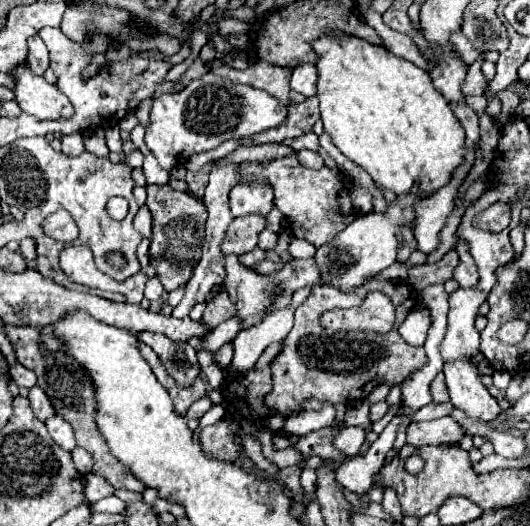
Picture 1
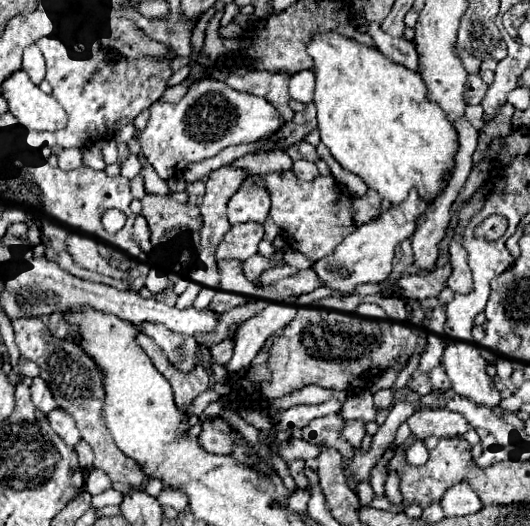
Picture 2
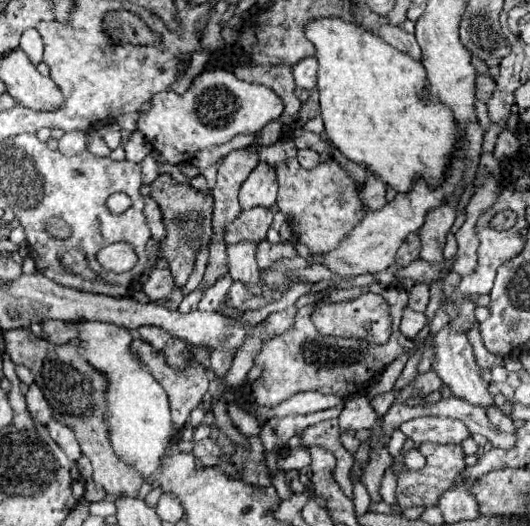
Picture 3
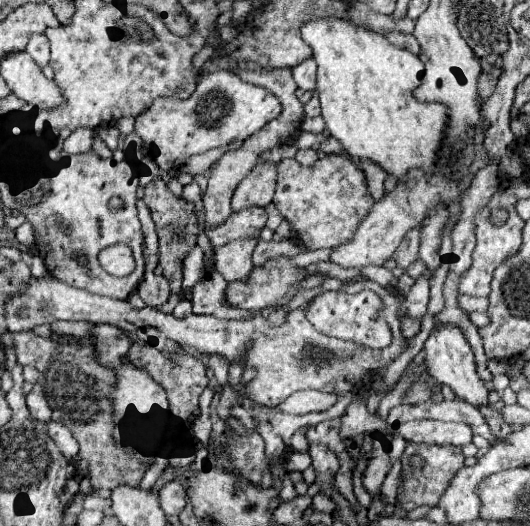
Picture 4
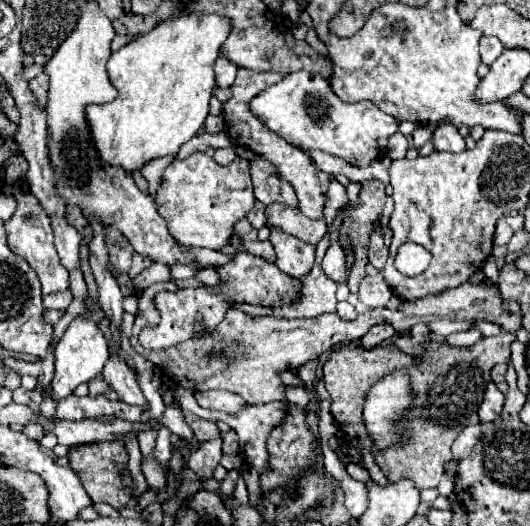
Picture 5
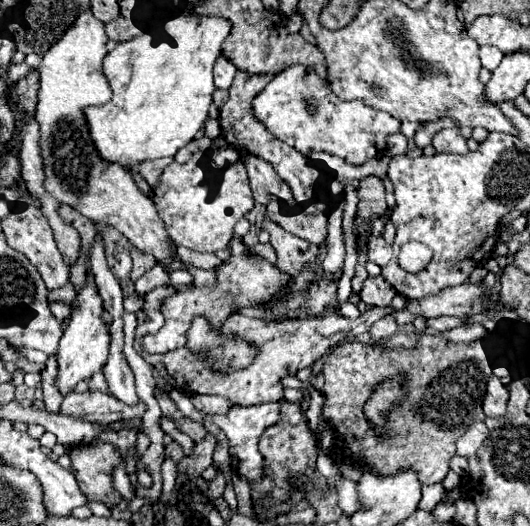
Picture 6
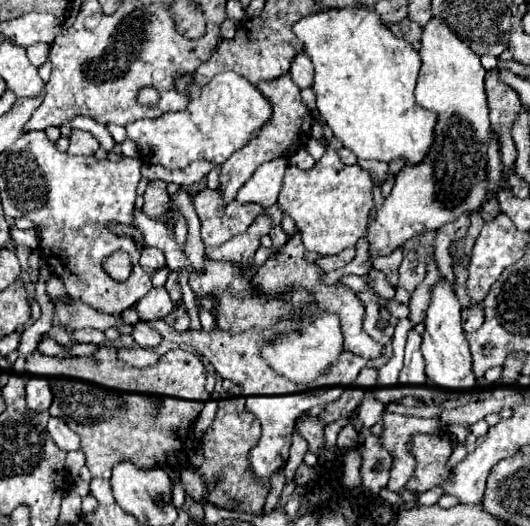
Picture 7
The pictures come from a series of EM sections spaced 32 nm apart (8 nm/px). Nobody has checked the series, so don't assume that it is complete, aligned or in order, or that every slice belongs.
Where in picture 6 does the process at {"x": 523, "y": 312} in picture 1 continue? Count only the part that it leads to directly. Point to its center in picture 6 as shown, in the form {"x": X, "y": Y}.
{"x": 3, "y": 292}

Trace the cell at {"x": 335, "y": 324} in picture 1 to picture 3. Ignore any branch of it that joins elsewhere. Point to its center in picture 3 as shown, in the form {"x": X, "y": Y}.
{"x": 367, "y": 317}

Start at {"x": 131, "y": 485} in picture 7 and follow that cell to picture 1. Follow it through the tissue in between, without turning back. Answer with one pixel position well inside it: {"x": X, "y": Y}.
{"x": 144, "y": 521}

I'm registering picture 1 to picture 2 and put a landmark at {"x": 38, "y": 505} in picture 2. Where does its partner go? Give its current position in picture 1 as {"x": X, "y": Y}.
{"x": 36, "y": 511}

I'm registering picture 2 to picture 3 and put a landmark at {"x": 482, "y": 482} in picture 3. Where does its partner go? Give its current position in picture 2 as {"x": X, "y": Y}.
{"x": 485, "y": 475}

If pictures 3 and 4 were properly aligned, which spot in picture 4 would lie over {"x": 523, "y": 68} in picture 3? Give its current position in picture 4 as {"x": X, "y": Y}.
{"x": 522, "y": 63}

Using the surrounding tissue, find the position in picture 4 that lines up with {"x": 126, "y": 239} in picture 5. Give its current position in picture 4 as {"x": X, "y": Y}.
{"x": 403, "y": 239}

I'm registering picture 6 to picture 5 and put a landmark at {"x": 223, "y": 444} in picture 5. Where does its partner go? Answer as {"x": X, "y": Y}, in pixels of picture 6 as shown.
{"x": 214, "y": 447}

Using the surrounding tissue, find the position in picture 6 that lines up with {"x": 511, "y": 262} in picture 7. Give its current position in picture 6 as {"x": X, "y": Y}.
{"x": 18, "y": 249}

